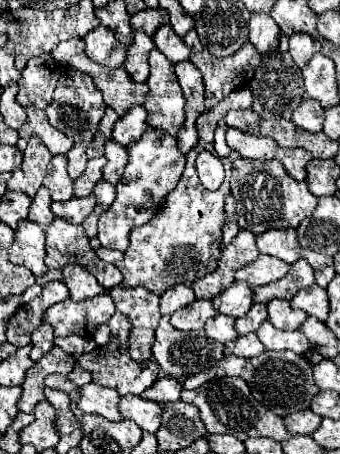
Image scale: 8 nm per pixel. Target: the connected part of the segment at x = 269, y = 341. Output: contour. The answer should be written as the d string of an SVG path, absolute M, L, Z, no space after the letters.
M268 320L262 322L262 326L258 328L256 334L266 350L292 350L296 354L304 354L310 350L310 344L308 344L306 336L302 336L300 330L294 330L294 332L278 330Z

